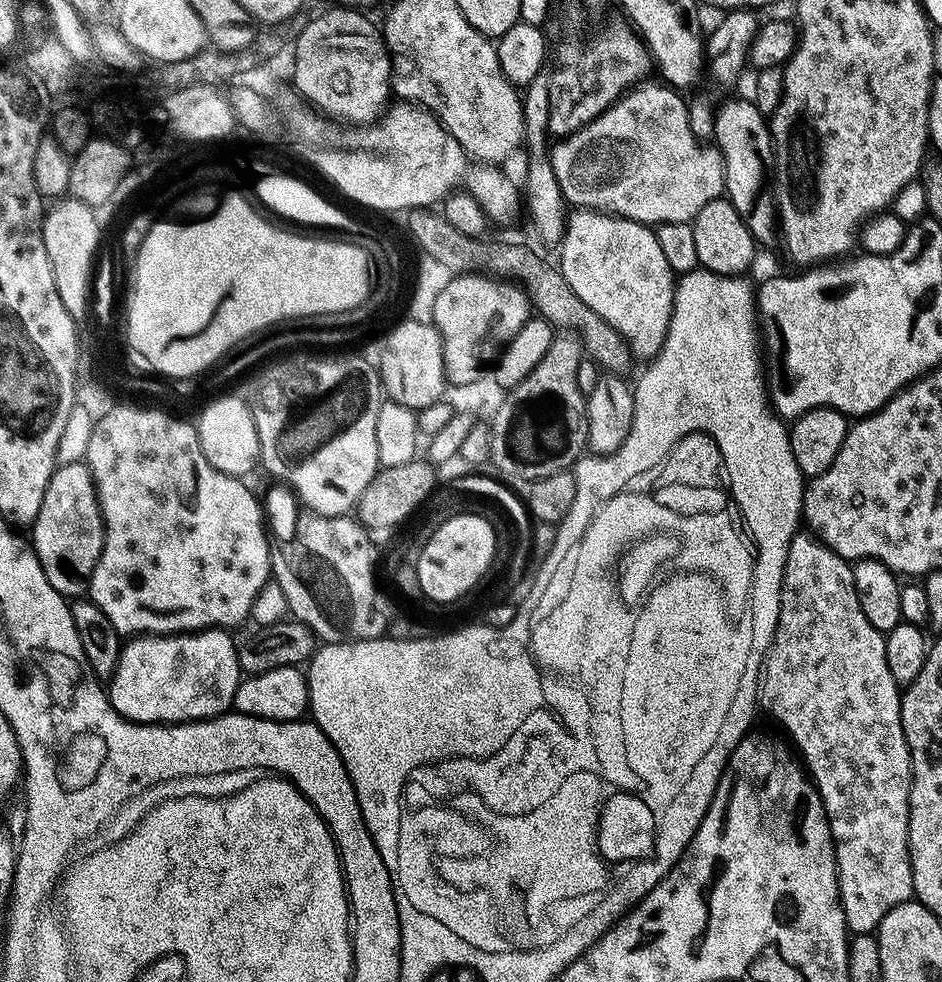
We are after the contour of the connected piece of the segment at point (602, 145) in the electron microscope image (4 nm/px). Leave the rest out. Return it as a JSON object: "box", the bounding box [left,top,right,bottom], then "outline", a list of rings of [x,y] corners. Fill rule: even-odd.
{"box":[551,82,725,226],"outline":[[[663,82],[648,83],[637,84],[598,119],[551,145],[554,174],[560,183],[561,194],[573,209],[590,208],[649,226],[688,224],[696,219],[702,206],[725,195],[722,154],[715,146],[705,146],[694,130],[690,130],[685,97],[680,97],[683,95],[677,89]]]}

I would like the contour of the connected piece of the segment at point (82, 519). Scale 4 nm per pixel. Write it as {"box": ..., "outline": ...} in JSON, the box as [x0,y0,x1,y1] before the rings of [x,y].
{"box":[30,463,104,598],"outline":[[[87,463],[60,464],[52,473],[50,482],[46,486],[46,494],[42,498],[42,510],[38,510],[38,518],[30,526],[32,538],[30,545],[36,552],[38,562],[45,571],[49,584],[65,598],[80,598],[88,592],[88,584],[92,581],[94,566],[102,554],[104,545],[104,515],[96,497],[96,483]]]}

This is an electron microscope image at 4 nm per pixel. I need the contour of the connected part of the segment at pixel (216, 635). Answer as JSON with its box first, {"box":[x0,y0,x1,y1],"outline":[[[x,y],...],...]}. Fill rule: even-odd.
{"box":[106,628,242,724],"outline":[[[206,628],[203,632],[177,632],[171,636],[149,636],[147,634],[141,634],[129,639],[121,647],[118,666],[114,670],[112,677],[107,681],[106,691],[108,701],[114,706],[114,710],[118,710],[118,714],[122,714],[127,720],[133,720],[135,724],[186,724],[190,720],[209,720],[215,716],[223,716],[225,712],[233,707],[236,699],[236,691],[242,679],[238,648],[235,643],[232,645],[232,635],[233,633],[231,631],[223,628]]]}

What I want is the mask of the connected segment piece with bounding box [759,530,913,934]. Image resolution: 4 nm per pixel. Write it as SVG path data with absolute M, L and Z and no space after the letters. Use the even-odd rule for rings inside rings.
M797 531L786 554L786 574L782 578L782 606L778 610L778 630L774 630L774 638L770 642L768 652L764 655L764 663L760 669L759 707L763 711L765 708L788 731L787 739L791 747L798 753L812 783L820 792L824 813L830 826L832 845L836 851L836 877L840 883L840 905L844 907L844 921L848 923L848 931L852 934L875 933L882 918L886 918L886 914L890 914L894 906L913 899L912 867L908 853L908 823L910 822L908 795L912 785L912 759L900 717L902 692L893 674L890 674L884 640L885 633L874 630L874 626L866 622L866 614L862 614L862 606L858 606L858 590L854 590L852 564L838 554L834 554L834 550L830 550L821 540L807 531Z

